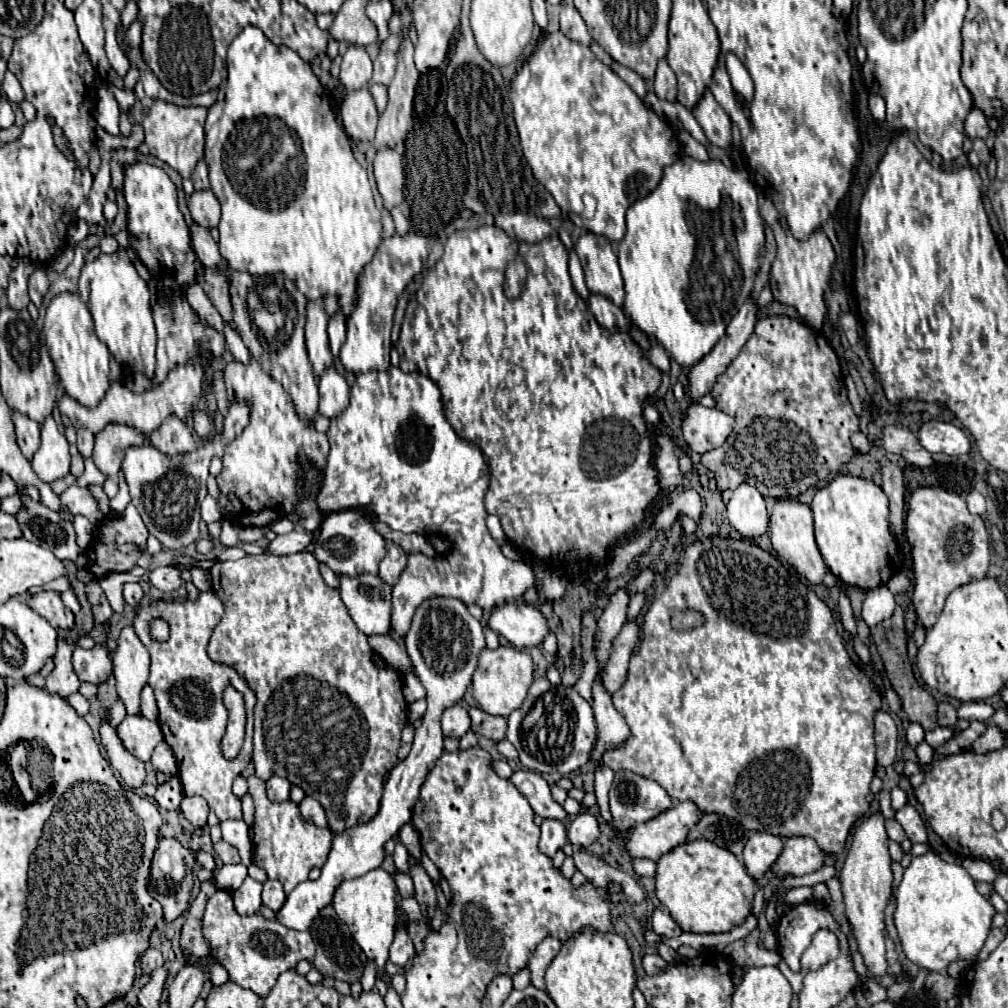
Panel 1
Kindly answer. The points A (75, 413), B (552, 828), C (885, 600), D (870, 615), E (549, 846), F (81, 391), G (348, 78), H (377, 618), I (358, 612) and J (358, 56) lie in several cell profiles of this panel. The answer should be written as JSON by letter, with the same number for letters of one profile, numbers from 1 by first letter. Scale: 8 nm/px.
{"A":1,"B":2,"C":3,"D":3,"E":2,"F":4,"G":5,"H":6,"I":6,"J":5}

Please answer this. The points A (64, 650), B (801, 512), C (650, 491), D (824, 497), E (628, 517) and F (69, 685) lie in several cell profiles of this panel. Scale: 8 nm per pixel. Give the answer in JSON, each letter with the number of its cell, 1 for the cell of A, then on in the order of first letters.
{"A":1,"B":2,"C":3,"D":4,"E":3,"F":1}

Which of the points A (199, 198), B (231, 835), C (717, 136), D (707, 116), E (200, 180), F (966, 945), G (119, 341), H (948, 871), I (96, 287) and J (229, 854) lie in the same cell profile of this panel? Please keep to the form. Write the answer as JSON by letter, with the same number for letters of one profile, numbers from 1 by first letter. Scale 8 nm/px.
{"A":1,"B":2,"C":3,"D":3,"E":4,"F":5,"G":6,"H":5,"I":6,"J":7}

